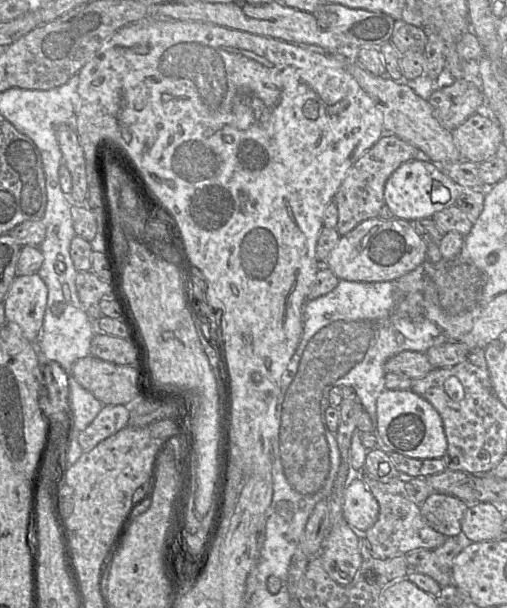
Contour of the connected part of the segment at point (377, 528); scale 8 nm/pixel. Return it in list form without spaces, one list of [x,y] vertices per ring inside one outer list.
[[[363,467],[363,482],[379,505],[378,519],[365,533],[373,555],[379,559],[407,555],[419,549],[434,550],[441,546],[447,539],[446,536],[432,529],[424,521],[420,506],[415,504],[408,496],[407,479],[399,477],[383,483],[367,475]]]

